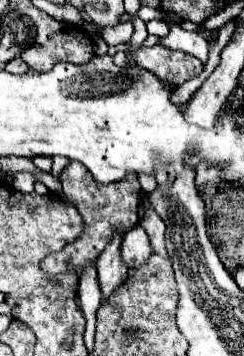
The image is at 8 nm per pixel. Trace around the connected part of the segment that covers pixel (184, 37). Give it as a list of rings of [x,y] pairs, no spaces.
[[[161,18],[161,20],[168,23],[170,32],[168,32],[168,36],[160,38],[158,44],[164,44],[168,48],[190,52],[202,64],[208,62],[208,48],[210,48],[210,44],[208,44],[208,40],[204,36],[200,36],[198,32],[186,32],[186,30],[182,30],[180,24],[174,22],[174,20],[171,21],[166,18]]]

